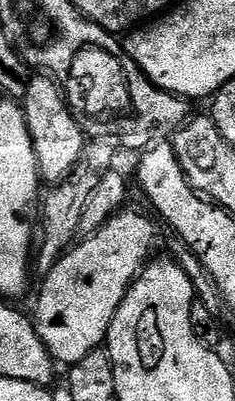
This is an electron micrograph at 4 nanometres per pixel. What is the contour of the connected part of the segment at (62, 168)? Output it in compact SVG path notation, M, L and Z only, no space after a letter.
M38 73L26 83L27 93L20 100L20 106L32 137L32 145L36 149L38 174L42 176L43 184L57 185L68 177L68 173L72 173L72 165L80 161L80 153L86 148L88 139L83 125L71 111L57 78Z

